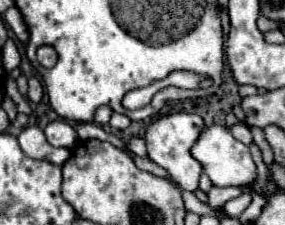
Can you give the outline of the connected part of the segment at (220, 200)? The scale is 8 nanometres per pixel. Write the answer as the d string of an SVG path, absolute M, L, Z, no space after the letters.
M213 186L207 193L208 205L211 206L211 208L223 208L231 198L235 198L235 196L239 196L239 194L241 194L241 188L233 188L233 186L229 186L229 188L219 188Z

